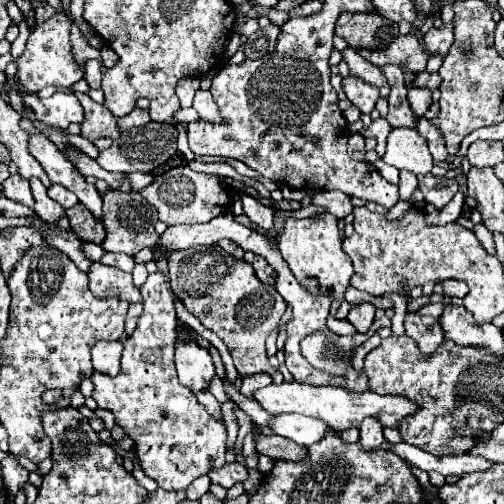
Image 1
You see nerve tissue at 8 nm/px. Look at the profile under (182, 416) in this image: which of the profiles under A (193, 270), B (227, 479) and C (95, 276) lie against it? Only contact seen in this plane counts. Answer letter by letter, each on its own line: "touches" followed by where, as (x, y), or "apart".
A: touches (171, 288)
B: touches (216, 467)
C: touches (140, 294)

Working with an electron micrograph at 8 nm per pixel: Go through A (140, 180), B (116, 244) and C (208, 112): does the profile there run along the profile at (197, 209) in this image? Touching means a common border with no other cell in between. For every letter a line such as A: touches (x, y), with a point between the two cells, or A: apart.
A: touches (148, 184)
B: touches (150, 204)
C: apart

